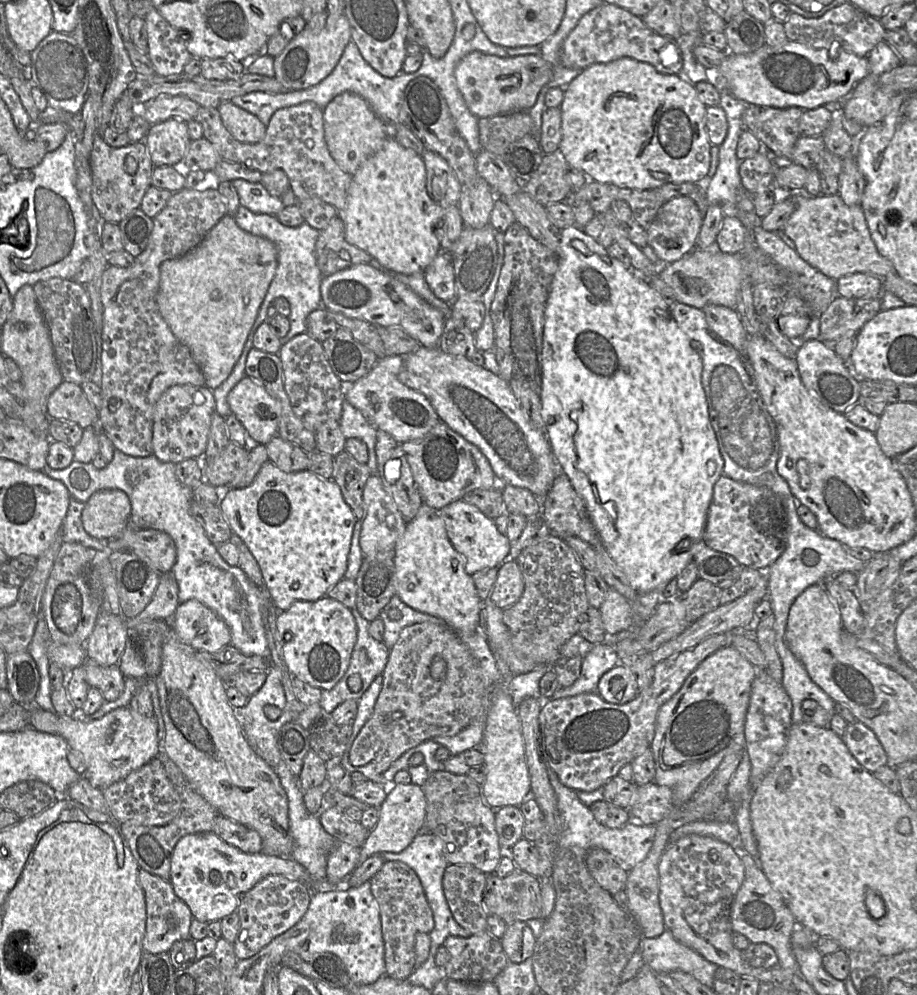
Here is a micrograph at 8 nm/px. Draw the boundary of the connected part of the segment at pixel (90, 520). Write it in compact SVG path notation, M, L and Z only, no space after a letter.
M116 489L94 493L82 512L85 531L100 540L110 540L130 527L131 501L128 495Z

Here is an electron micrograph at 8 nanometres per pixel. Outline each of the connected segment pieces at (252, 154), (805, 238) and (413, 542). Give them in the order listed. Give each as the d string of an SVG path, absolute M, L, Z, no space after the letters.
M306 101L276 110L270 118L264 138L257 143L245 143L236 140L224 126L218 107L200 107L197 120L203 127L203 137L214 145L222 159L243 164L247 168L261 173L281 169L287 174L290 188L292 188L298 202L310 198L319 198L333 205L338 211L346 208L352 175L344 172L331 156L324 136L323 108L316 103Z
M804 188L799 191L777 189L779 198L791 197L795 209L784 223L783 233L793 242L798 255L812 267L818 269L827 277L837 280L852 273L868 273L883 279L894 270L893 264L883 257L870 236L861 205L846 205L839 194L812 196Z
M423 503L396 543L397 595L407 605L443 619L456 632L480 630L483 601L478 595L473 577L466 572L465 566L465 558L450 542L439 511Z

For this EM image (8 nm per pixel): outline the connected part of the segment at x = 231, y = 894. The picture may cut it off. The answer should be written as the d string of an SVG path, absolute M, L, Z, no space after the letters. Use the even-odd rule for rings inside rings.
M213 832L183 836L175 845L170 868L170 883L175 894L189 907L193 918L210 923L220 921L237 910L241 897L268 875L283 875L303 883L310 882L310 874L291 857L249 854L226 843ZM228 876L235 877L236 886L229 888Z

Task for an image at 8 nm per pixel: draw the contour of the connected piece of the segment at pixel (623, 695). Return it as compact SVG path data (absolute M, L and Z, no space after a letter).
M619 662L602 675L597 692L607 702L625 704L638 694L638 686L632 671Z

